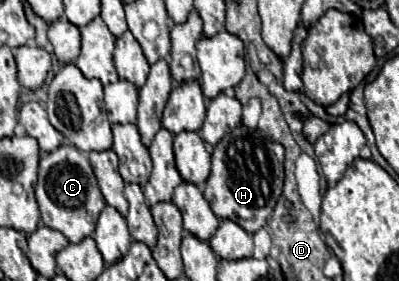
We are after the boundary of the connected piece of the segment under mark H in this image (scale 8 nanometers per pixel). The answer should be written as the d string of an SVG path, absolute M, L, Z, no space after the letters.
M239 124L227 132L215 146L211 154L211 174L205 182L205 198L217 218L231 218L247 232L255 232L267 224L273 208L283 190L283 164L285 148L263 136L259 130L249 130Z

